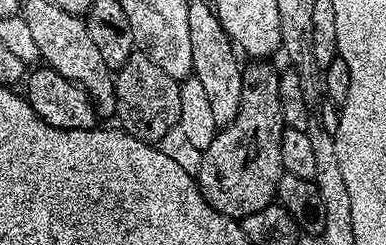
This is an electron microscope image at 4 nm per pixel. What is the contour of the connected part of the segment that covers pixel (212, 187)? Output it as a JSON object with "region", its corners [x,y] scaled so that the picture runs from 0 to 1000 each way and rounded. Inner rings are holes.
{"region":[[[653,245],[624,282],[627,408],[617,473],[591,514],[578,518],[554,571],[523,616],[523,686],[503,714],[536,816],[567,873],[614,898],[648,882],[648,865],[671,865],[676,849],[707,837],[720,767],[720,735],[738,710],[731,669],[731,555],[741,527],[731,473],[731,424],[720,392],[720,343],[728,290],[712,286],[694,245]]]}

